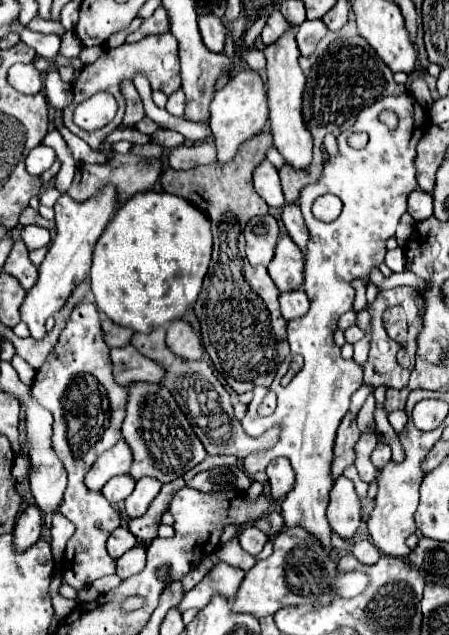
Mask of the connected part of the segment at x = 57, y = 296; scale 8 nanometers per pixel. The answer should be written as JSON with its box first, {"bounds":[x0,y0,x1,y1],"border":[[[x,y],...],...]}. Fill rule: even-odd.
{"bounds":[22,187,118,341],"border":[[[102,187],[102,191],[96,191],[86,203],[74,203],[68,195],[62,195],[54,209],[56,209],[56,239],[50,245],[50,251],[46,259],[40,265],[40,277],[36,285],[28,291],[24,303],[22,303],[22,321],[28,325],[30,335],[40,341],[46,337],[46,319],[54,315],[62,305],[66,305],[72,291],[86,279],[90,271],[92,261],[92,249],[102,235],[104,227],[112,219],[118,203],[118,193],[114,187]]]}

